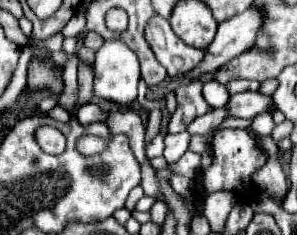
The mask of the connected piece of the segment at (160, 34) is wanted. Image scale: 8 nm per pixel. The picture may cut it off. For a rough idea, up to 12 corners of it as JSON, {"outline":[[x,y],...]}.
{"outline":[[168,19],[148,21],[146,41],[168,75],[188,73],[204,49],[176,37]]}

